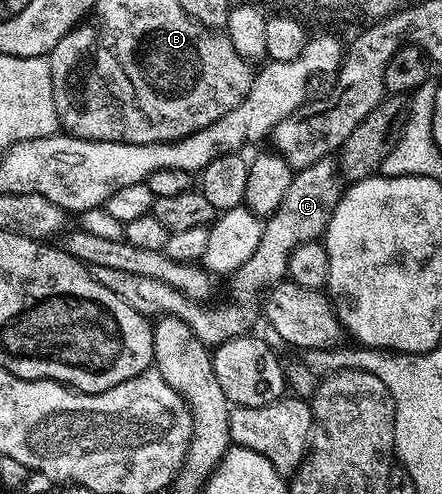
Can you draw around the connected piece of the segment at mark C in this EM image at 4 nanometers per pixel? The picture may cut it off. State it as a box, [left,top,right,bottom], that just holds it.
[89,157,344,348]

